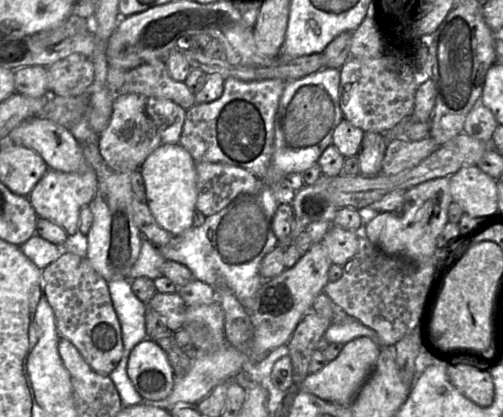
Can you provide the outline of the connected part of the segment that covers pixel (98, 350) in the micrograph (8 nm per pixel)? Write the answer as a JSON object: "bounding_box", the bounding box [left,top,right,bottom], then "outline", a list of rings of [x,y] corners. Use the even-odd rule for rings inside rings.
{"bounding_box":[42,252,123,375],"outline":[[[70,252],[62,254],[42,270],[43,291],[53,309],[59,336],[70,340],[84,360],[96,372],[109,375],[119,364],[123,354],[121,325],[109,294],[108,282],[92,267],[86,256]]]}

